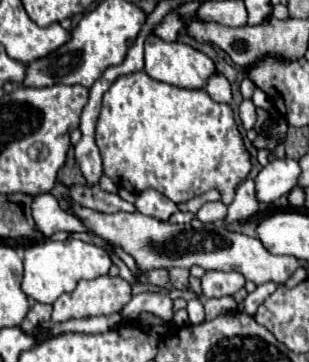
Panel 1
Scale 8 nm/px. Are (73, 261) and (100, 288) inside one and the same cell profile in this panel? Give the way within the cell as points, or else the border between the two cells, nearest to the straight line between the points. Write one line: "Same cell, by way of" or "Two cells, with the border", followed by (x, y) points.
Two cells, with the border (53, 305), (62, 294), (73, 292), (82, 280), (93, 280), (100, 276), (108, 275)

